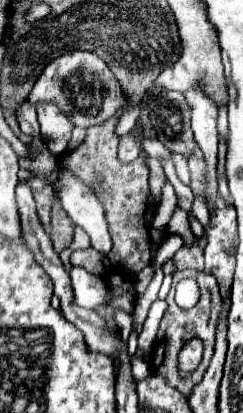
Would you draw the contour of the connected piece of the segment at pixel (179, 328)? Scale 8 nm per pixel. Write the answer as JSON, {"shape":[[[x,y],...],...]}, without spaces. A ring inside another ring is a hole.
{"shape":[[[187,268],[187,270],[177,270],[173,274],[173,286],[171,286],[171,292],[167,296],[167,312],[161,320],[161,328],[159,328],[159,334],[157,334],[157,340],[155,340],[155,346],[153,346],[153,352],[151,352],[151,370],[155,374],[165,374],[169,386],[175,386],[177,390],[181,390],[181,394],[189,396],[189,390],[193,390],[193,386],[203,378],[205,374],[205,366],[209,366],[209,360],[213,356],[213,342],[215,342],[215,326],[217,326],[217,318],[219,318],[219,312],[221,312],[221,294],[219,294],[219,284],[217,280],[207,274],[207,272],[199,272],[199,270],[193,270],[193,268]],[[181,278],[195,278],[197,284],[199,284],[199,290],[201,290],[201,298],[197,302],[197,306],[193,306],[191,310],[181,310],[177,304],[175,304],[175,286]],[[193,338],[199,338],[203,342],[203,358],[199,362],[199,366],[195,368],[195,372],[191,372],[191,376],[179,376],[179,350]]]}

